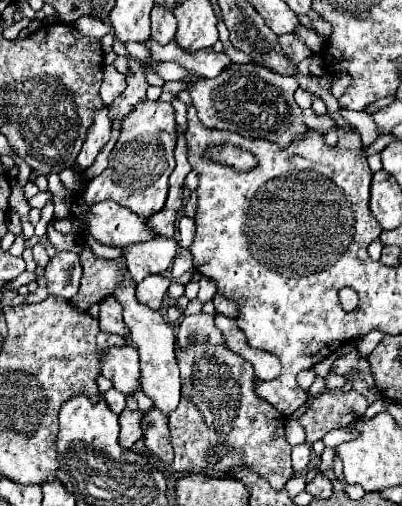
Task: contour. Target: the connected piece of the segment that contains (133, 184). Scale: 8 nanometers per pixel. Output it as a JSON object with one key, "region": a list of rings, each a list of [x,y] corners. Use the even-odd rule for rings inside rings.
{"region":[[[148,99],[138,103],[122,119],[120,137],[110,153],[108,167],[100,175],[88,179],[86,189],[74,195],[72,215],[78,219],[82,231],[88,231],[86,217],[80,213],[82,207],[92,207],[106,199],[112,199],[142,217],[152,217],[154,213],[158,213],[158,209],[162,209],[168,193],[168,177],[176,165],[174,163],[174,147],[176,147],[174,123],[176,123],[174,109],[170,103],[148,101]]]}

